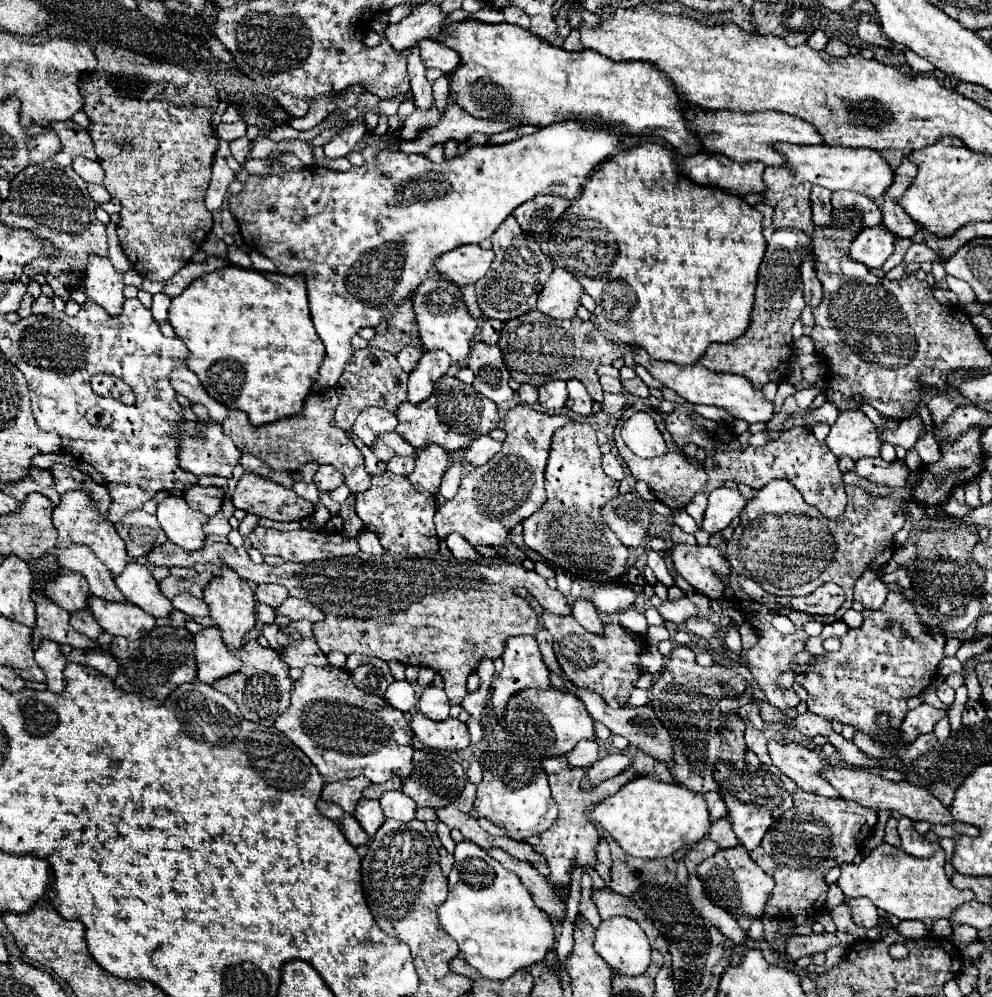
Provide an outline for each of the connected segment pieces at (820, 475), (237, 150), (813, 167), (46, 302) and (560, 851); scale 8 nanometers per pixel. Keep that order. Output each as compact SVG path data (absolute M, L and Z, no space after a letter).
M678 407L674 413L666 415L664 419L668 433L676 441L678 447L684 447L686 443L696 443L698 447L706 449L706 473L708 473L708 487L704 493L698 493L696 499L686 507L686 513L698 523L704 519L706 511L706 497L712 489L722 487L726 479L744 483L752 489L762 489L772 479L786 479L790 481L804 501L812 507L816 507L824 517L838 519L842 517L846 509L846 491L842 481L842 471L838 469L838 457L826 447L826 443L820 443L808 427L794 427L790 431L784 431L776 441L766 443L762 447L748 445L744 451L740 449L740 443L736 441L736 435L726 427L724 423L716 423L704 417L698 417L696 413Z
M242 137L238 141L232 141L230 143L230 151L232 151L232 157L242 165L250 153L250 147L252 147L252 141L248 137Z
M776 143L772 145L780 155L786 157L786 167L792 169L794 179L792 185L800 185L804 181L812 185L826 187L830 191L838 189L852 189L856 193L862 193L866 197L880 197L894 179L894 173L890 171L888 163L880 157L880 153L860 147L860 149L848 149L848 147L826 147L826 145L790 145L790 143Z
M40 295L40 297L34 299L34 303L32 303L32 313L34 313L34 315L46 315L46 313L50 313L52 309L54 309L52 299L46 297L46 295Z
M552 757L552 759L542 759L542 767L546 769L548 781L550 781L550 789L552 789L552 797L558 801L558 819L554 821L554 825L546 831L542 831L540 835L528 839L528 843L534 847L534 851L538 851L540 855L544 855L548 867L550 867L550 883L556 889L568 889L568 881L570 881L570 873L574 865L580 865L582 869L586 869L586 865L594 867L596 863L596 855L594 855L594 847L598 845L598 829L594 825L592 819L588 819L590 809L609 796L614 795L621 787L632 781L634 777L640 777L640 773L629 767L619 775L600 783L591 791L580 789L580 781L582 781L582 769L578 767L570 767L566 761L566 757Z

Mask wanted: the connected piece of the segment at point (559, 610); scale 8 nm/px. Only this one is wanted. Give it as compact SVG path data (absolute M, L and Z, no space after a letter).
M528 585L528 591L546 611L556 615L572 615L572 607L568 605L568 597L564 597L558 589L550 589L548 585Z

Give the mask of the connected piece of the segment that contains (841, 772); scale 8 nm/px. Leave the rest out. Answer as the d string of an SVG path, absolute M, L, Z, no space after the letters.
M830 765L824 771L824 779L844 797L852 799L872 811L888 809L894 813L900 813L912 821L926 821L930 825L952 825L956 827L958 821L952 819L952 813L948 807L944 807L934 795L930 795L924 787L910 785L908 781L886 781L880 775L868 771L868 769L858 769L858 767L848 767L848 765Z

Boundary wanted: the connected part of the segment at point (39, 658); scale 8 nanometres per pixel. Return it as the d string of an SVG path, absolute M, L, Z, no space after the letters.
M44 639L42 645L40 645L40 649L36 651L34 659L42 667L42 671L46 673L46 685L48 685L48 689L52 693L62 693L64 687L66 687L66 681L64 681L64 675L62 675L66 659L60 653L60 647L56 643L50 643L48 639Z

